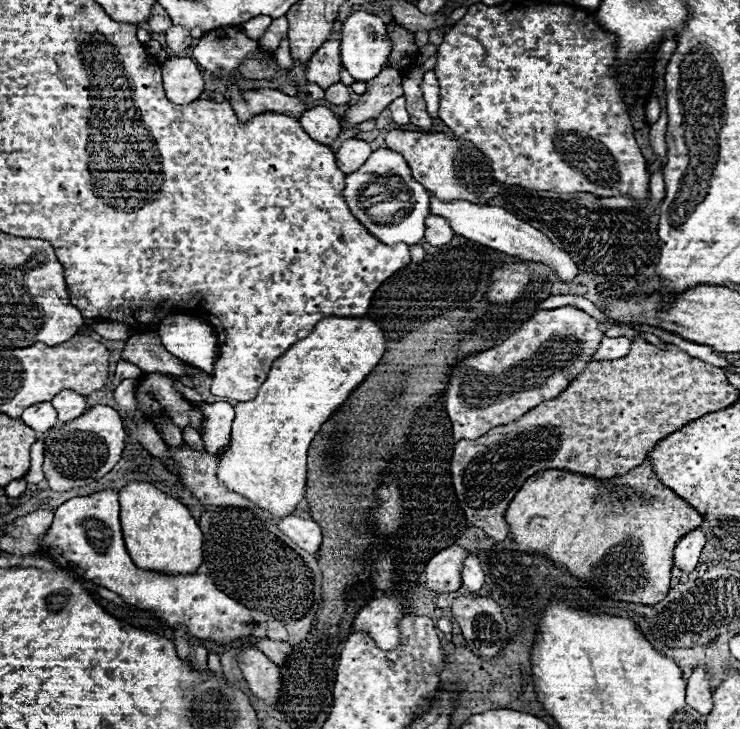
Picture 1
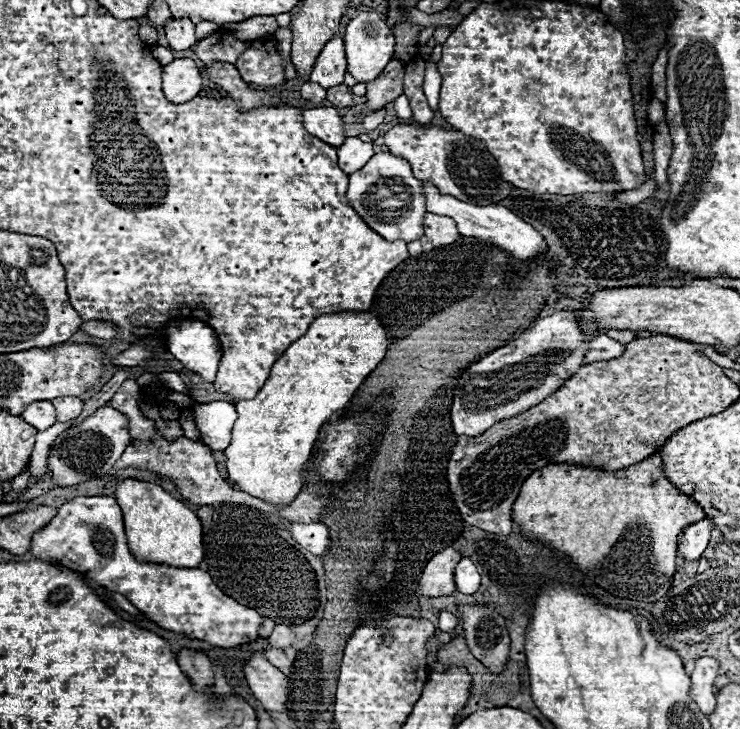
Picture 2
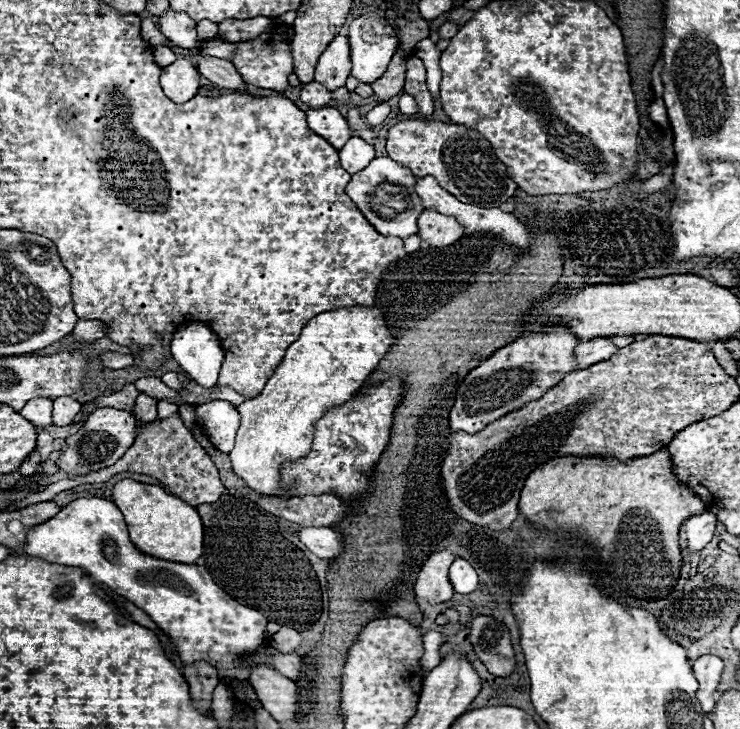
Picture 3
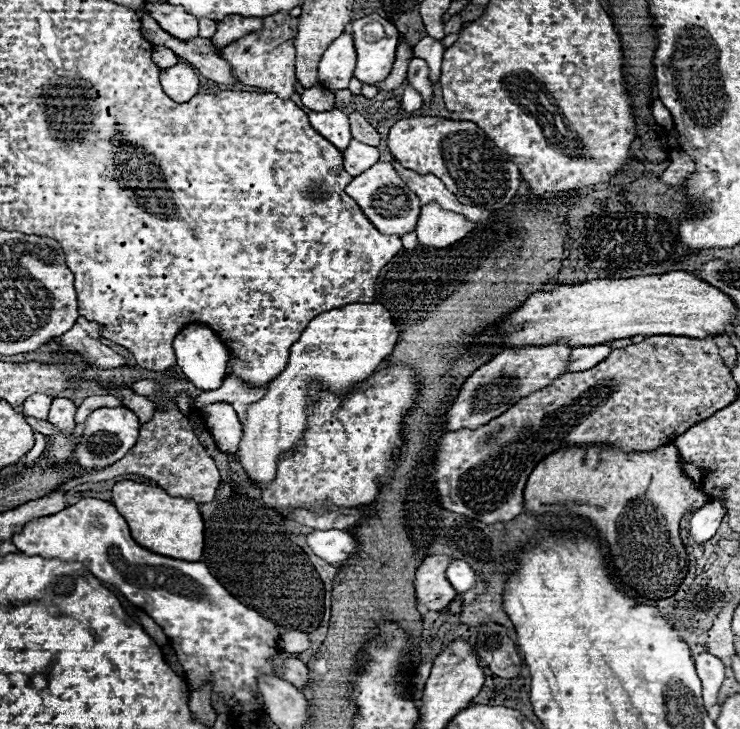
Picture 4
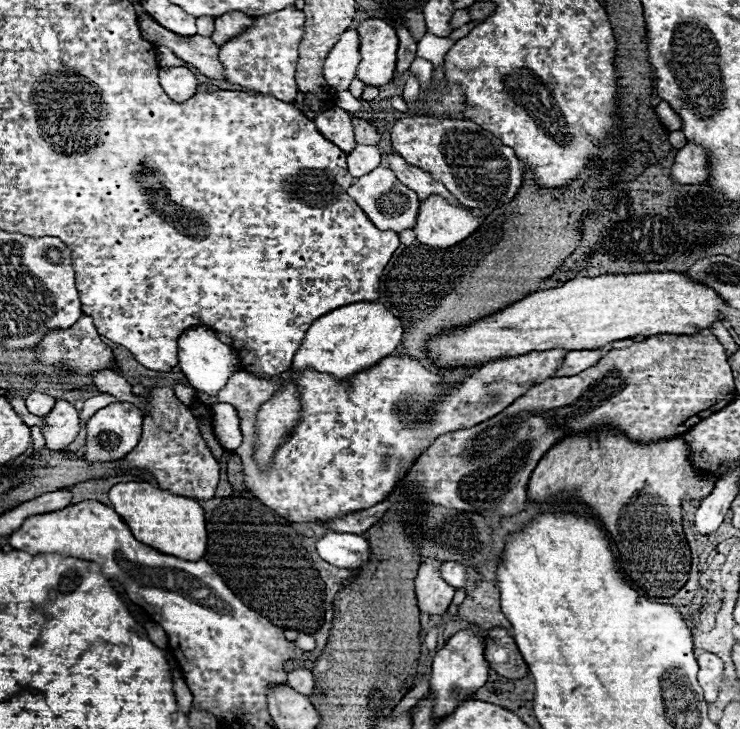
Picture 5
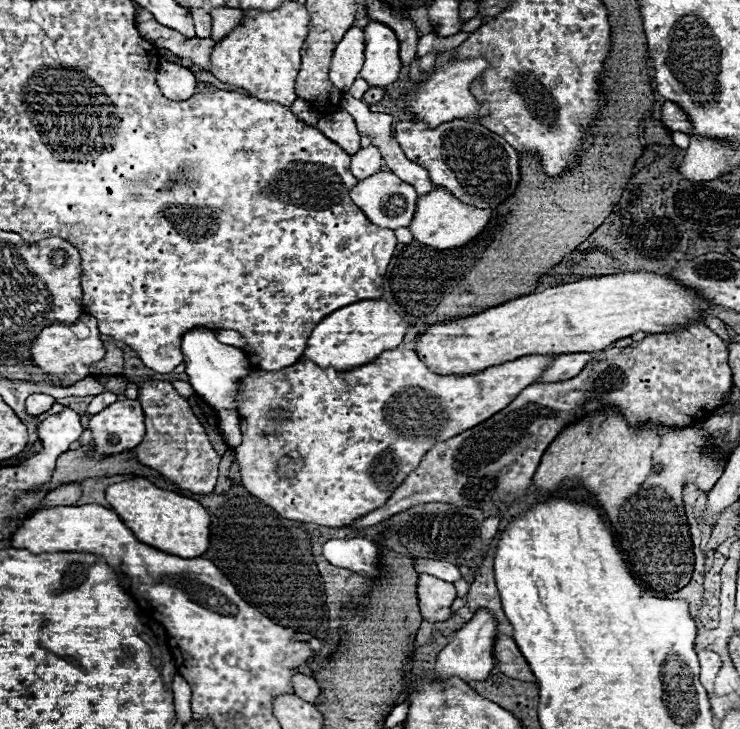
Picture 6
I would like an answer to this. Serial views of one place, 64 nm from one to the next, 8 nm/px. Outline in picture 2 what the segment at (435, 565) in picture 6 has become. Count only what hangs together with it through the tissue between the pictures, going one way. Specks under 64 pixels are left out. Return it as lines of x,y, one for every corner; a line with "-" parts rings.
462,558
456,564
454,570
454,580
456,580
456,590
462,594
474,594
480,588
480,574
470,558

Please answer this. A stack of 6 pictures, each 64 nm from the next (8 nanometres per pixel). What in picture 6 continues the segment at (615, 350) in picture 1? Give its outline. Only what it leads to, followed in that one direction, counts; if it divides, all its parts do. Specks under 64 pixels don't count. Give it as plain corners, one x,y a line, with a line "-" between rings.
574,352
574,354
560,354
554,364
538,378
538,382
558,382
558,380
568,380
578,376
582,368
594,360
596,352

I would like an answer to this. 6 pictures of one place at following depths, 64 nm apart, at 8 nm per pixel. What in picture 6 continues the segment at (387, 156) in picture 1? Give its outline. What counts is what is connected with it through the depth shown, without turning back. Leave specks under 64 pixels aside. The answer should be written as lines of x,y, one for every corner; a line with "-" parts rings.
376,172
374,176
368,176
364,180
360,180
352,190
350,190
350,198
354,200
356,206
362,208
362,212
380,228
390,228
390,230
398,230
398,228
408,228
414,212
416,212
416,200
418,194
414,192
414,188
406,182
402,182
398,176
394,176
392,172

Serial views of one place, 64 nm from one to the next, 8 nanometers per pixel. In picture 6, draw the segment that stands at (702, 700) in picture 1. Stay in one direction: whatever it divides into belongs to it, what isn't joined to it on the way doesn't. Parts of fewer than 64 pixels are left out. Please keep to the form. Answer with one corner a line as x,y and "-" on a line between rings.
702,650
698,652
698,658
700,658
700,682
706,688
708,696
712,698
714,696
714,678
722,666
720,656
710,650

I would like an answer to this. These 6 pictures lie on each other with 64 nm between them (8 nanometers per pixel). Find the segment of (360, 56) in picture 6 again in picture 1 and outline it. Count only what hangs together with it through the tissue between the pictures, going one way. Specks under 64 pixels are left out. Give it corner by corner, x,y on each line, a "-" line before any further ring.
324,42
312,56
312,60
306,62
304,76
310,84
318,84
320,88
328,88
336,82
340,82
340,42

